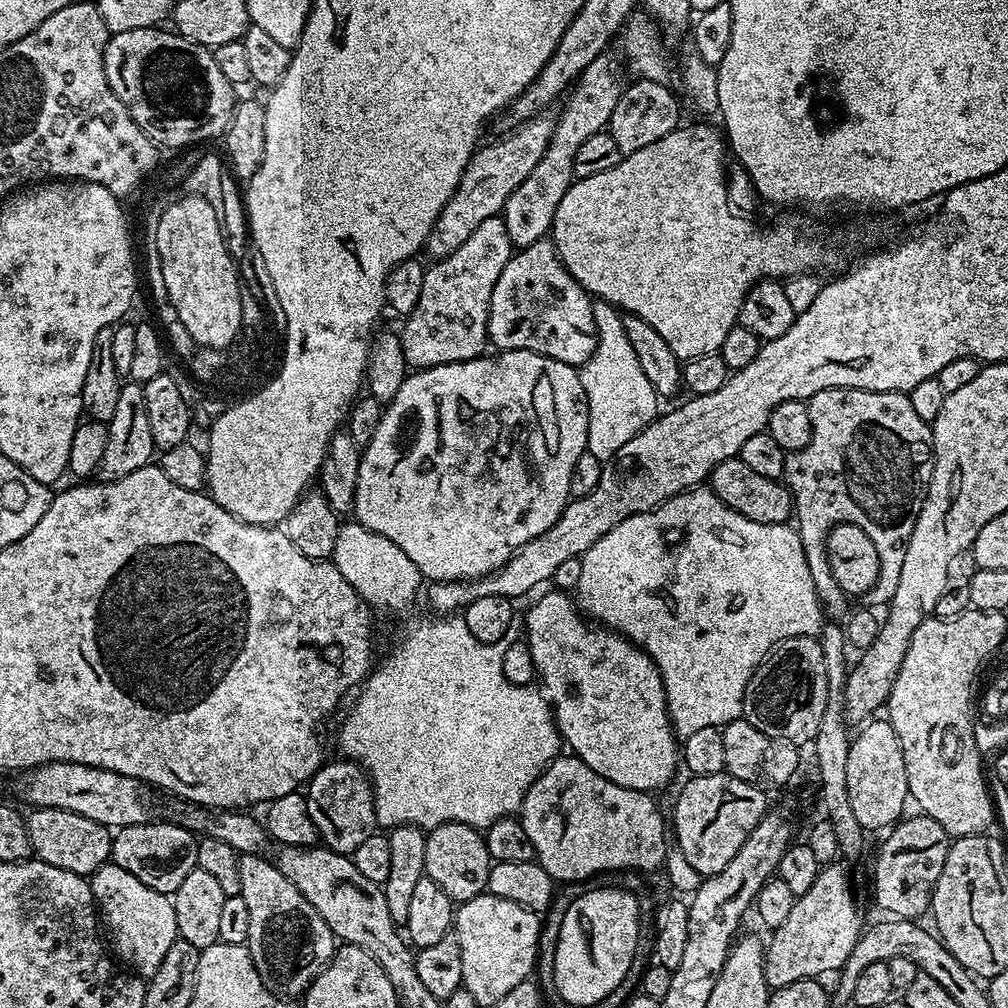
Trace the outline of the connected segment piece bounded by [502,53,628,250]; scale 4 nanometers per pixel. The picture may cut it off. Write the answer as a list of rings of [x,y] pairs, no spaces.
[[[604,53],[586,66],[560,122],[558,120],[553,127],[546,154],[534,168],[534,173],[530,174],[526,182],[507,199],[502,215],[513,247],[520,250],[535,247],[543,241],[541,240],[543,237],[546,238],[551,233],[558,204],[562,202],[570,185],[576,180],[574,160],[577,158],[578,150],[594,134],[605,131],[623,100],[628,81],[626,82],[623,64],[618,57],[612,55]]]

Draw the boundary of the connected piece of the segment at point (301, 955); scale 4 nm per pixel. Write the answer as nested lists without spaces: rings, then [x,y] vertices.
[[[260,854],[239,857],[239,895],[250,913],[248,953],[262,982],[273,994],[281,998],[300,998],[316,975],[332,961],[338,941],[330,926],[326,926],[322,914],[298,894],[271,859],[264,858]]]

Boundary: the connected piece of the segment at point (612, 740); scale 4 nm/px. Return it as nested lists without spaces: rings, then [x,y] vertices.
[[[551,590],[528,612],[524,620],[524,628],[528,631],[526,641],[530,648],[530,654],[534,658],[534,666],[542,691],[552,706],[552,719],[556,722],[556,730],[560,733],[563,743],[569,744],[571,751],[581,760],[590,766],[602,778],[614,782],[618,786],[626,786],[630,790],[638,790],[649,794],[655,793],[655,788],[664,788],[676,776],[676,767],[679,769],[682,764],[682,748],[678,743],[676,731],[672,729],[673,720],[668,717],[668,699],[666,698],[667,688],[664,687],[664,679],[658,670],[656,663],[642,651],[639,646],[632,643],[619,632],[613,632],[603,626],[591,626],[589,621],[582,615],[575,599],[567,591]]]

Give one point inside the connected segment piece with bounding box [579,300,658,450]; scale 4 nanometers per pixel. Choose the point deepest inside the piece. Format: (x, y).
(616, 387)

